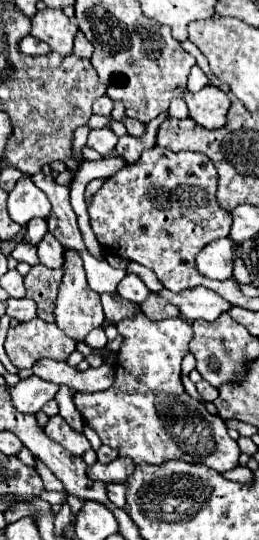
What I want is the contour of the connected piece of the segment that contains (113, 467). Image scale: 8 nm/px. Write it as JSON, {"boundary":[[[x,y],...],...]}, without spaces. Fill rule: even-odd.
{"boundary":[[[118,457],[108,465],[102,463],[94,463],[88,467],[88,477],[90,479],[98,479],[104,483],[126,483],[128,477],[134,473],[136,465],[132,463],[132,459],[128,457]]]}

